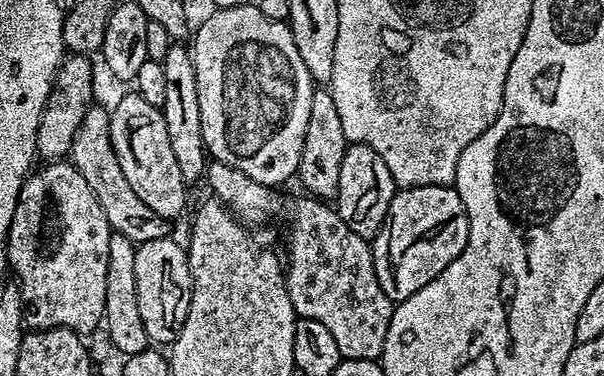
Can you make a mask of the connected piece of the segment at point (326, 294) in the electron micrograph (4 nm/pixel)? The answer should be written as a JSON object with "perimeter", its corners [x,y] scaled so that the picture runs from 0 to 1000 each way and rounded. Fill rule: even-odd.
{"perimeter":[[[520,524],[488,529],[475,551],[472,729],[490,840],[531,854],[558,904],[570,955],[626,957],[651,809],[624,747],[609,638],[591,630],[546,537]]]}

